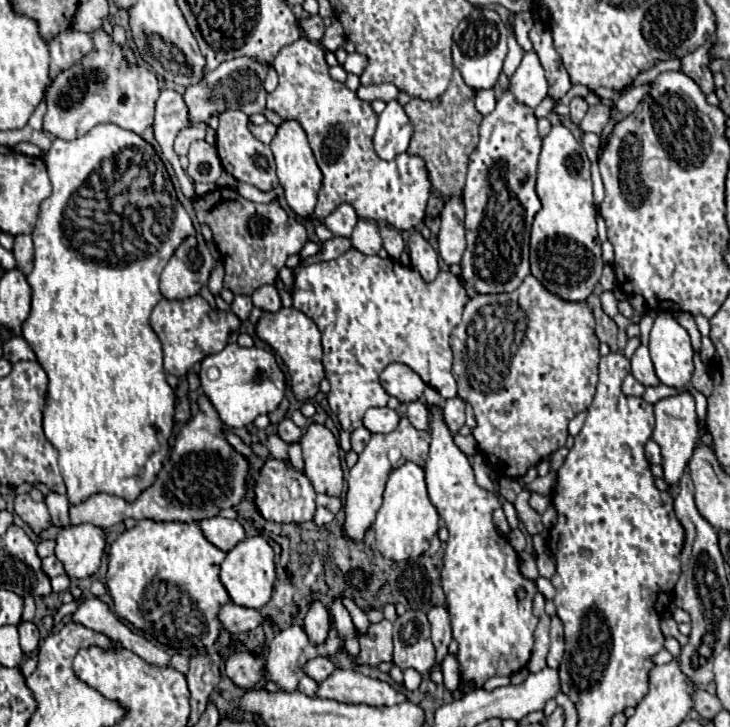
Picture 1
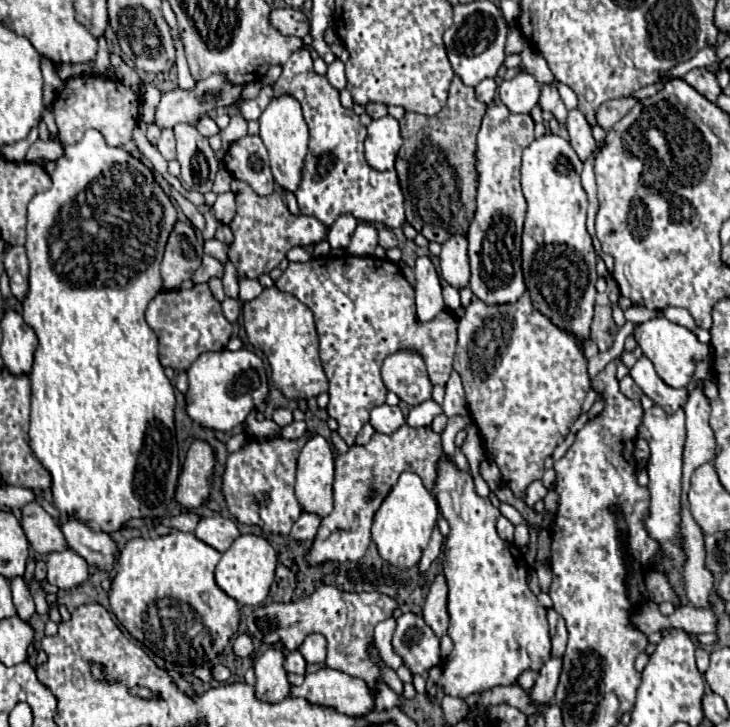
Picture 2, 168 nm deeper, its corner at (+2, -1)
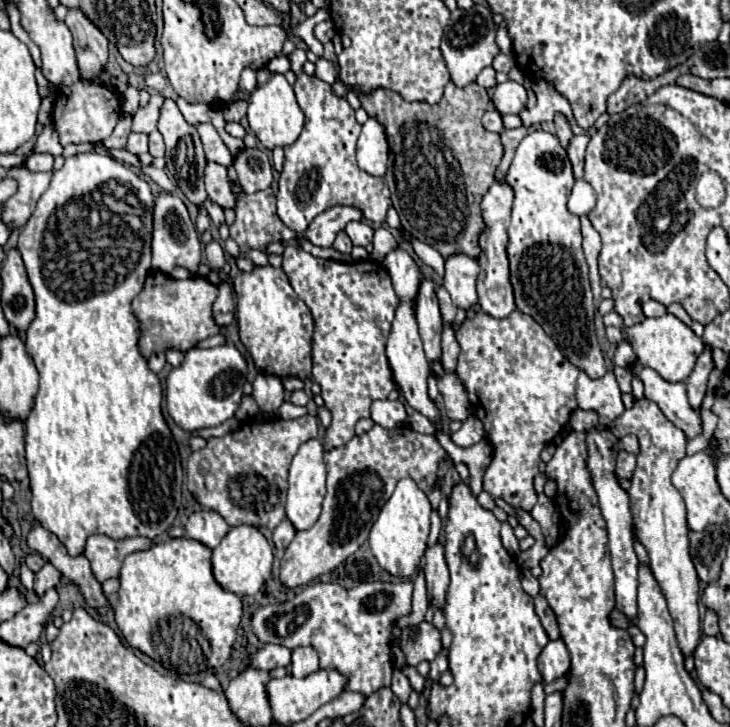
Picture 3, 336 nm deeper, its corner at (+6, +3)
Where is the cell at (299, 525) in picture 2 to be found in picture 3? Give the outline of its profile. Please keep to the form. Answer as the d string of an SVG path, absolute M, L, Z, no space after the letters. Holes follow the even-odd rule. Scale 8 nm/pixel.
M286 518L286 520L282 520L280 526L274 530L272 540L274 540L276 548L286 548L286 546L290 544L290 540L294 538L294 534L296 534L296 528L294 528L294 524L290 524L290 520Z

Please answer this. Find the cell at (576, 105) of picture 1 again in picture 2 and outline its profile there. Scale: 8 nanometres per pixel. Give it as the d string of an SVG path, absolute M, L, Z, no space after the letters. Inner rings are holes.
M578 110L568 112L568 122L566 122L568 134L570 134L570 144L576 150L578 158L584 162L590 158L590 154L596 150L596 140L592 138L592 128L588 126L586 118Z

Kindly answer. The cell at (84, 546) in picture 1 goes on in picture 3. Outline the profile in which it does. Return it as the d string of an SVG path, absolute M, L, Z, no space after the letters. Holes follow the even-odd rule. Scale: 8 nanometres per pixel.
M46 562L46 564L42 566L42 570L36 572L36 578L34 578L34 590L36 590L38 596L42 596L48 588L56 588L60 580L62 580L62 574L60 574L50 562Z

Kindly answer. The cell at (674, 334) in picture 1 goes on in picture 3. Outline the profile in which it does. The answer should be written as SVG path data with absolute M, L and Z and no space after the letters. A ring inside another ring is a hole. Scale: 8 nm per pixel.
M664 314L660 318L644 318L640 324L624 328L624 334L634 348L638 362L642 366L654 368L668 382L684 382L690 376L696 358L706 350L704 342L672 314Z

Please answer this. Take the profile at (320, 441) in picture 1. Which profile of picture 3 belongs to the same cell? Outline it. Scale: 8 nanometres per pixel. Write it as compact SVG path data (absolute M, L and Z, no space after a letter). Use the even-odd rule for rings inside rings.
M312 438L308 442L304 442L296 456L292 458L292 466L290 466L290 488L288 488L288 500L286 500L286 516L292 520L292 524L296 526L296 530L308 530L314 526L314 522L320 516L320 506L326 494L324 482L326 482L326 466L322 460L324 448L322 442Z

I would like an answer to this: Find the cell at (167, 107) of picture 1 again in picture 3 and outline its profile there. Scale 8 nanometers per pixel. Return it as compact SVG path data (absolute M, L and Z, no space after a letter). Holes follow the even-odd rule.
M132 132L130 138L128 138L128 146L126 150L132 152L132 154L140 154L140 152L146 152L148 144L148 134L138 134L138 132Z

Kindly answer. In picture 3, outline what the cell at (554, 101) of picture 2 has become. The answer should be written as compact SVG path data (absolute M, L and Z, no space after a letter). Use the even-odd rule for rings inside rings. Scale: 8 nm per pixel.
M556 114L554 116L554 124L556 124L556 136L560 138L560 144L566 148L570 138L572 138L572 130L570 130L570 124L566 120L564 114Z

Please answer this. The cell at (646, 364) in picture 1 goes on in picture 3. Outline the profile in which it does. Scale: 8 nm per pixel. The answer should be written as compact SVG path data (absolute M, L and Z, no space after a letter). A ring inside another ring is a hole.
M640 364L632 368L632 374L644 382L646 398L656 402L664 416L680 430L684 430L688 438L694 438L702 432L700 412L688 406L684 382L666 382L656 370Z

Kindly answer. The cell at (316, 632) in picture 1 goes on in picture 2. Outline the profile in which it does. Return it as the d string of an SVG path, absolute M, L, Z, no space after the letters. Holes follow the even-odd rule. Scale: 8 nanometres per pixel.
M308 636L300 648L306 664L322 664L326 660L326 638L324 636Z

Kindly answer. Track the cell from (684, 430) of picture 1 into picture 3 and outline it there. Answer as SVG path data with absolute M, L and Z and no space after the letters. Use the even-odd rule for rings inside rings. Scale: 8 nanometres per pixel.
M636 400L634 408L626 410L620 418L610 424L614 436L636 434L640 440L638 466L632 476L632 486L628 490L632 524L638 542L646 548L650 558L650 570L666 598L668 610L674 618L674 628L678 634L678 644L686 656L694 652L700 642L700 616L698 616L698 576L690 560L690 540L686 524L686 508L680 492L674 488L670 476L678 462L686 456L686 434L674 428L670 420L660 412L660 408L650 400Z

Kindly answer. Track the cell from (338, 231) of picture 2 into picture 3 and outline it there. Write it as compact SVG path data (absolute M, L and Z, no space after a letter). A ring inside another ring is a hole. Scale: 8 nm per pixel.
M342 230L342 232L338 232L338 236L336 236L336 240L334 240L332 248L334 248L334 250L338 250L338 252L342 252L342 254L350 254L350 250L352 250L352 242L350 242L350 238L346 236L346 232L344 232L344 230Z

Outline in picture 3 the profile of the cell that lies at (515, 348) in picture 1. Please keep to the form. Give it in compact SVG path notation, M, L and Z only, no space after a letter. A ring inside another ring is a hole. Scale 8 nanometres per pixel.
M480 310L460 324L460 328L456 330L456 340L460 344L456 374L462 380L464 390L468 392L472 414L484 424L486 438L494 448L494 458L484 474L484 490L492 498L506 500L516 510L520 508L530 512L536 504L532 482L538 474L540 452L560 434L560 430L568 424L572 412L578 408L576 378L580 370L574 368L574 364L570 364L566 356L562 356L554 340L532 316L526 316L518 310L514 310L506 320L498 320Z

